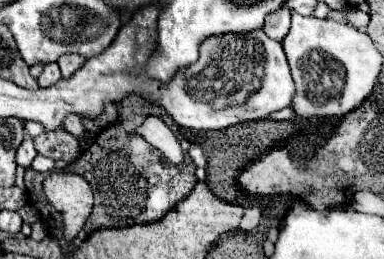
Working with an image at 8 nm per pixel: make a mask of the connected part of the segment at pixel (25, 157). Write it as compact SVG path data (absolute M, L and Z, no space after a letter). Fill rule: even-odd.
M25 137L23 143L21 143L21 147L17 149L17 165L21 165L21 167L31 167L31 161L33 161L35 155L37 155L37 151L35 151L33 139L31 139L31 137Z

